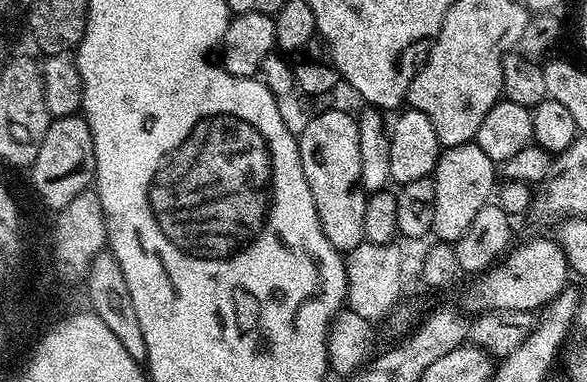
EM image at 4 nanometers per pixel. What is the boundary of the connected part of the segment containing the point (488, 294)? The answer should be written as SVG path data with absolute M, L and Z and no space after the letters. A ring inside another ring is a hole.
M554 237L535 238L532 242L523 242L517 246L478 279L480 307L539 312L560 292L568 289L569 267L565 252L561 252Z

